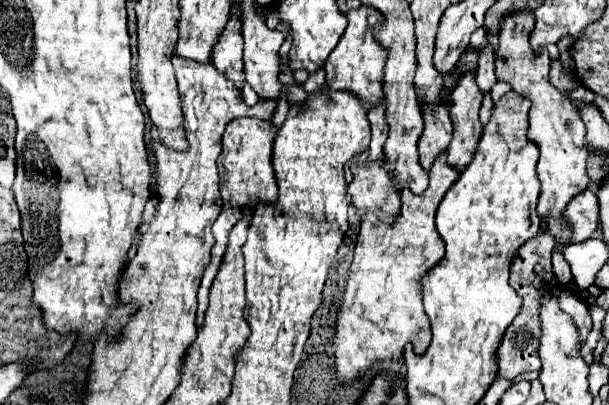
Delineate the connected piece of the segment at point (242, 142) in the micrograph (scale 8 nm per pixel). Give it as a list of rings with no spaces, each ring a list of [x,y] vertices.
[[[235,118],[227,124],[223,134],[223,150],[217,158],[219,168],[219,190],[225,204],[231,204],[233,210],[241,210],[243,206],[255,206],[257,202],[273,204],[277,194],[277,178],[271,166],[271,152],[277,128],[271,120],[259,118]]]

